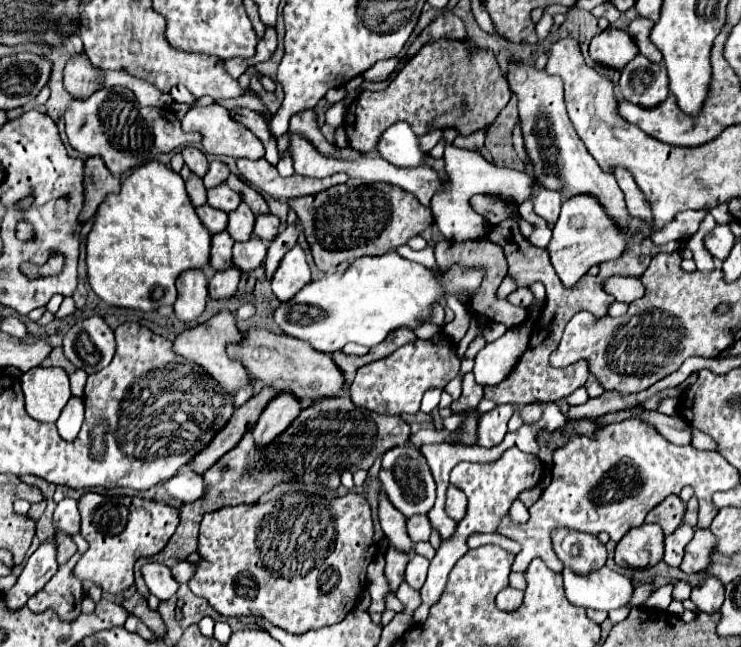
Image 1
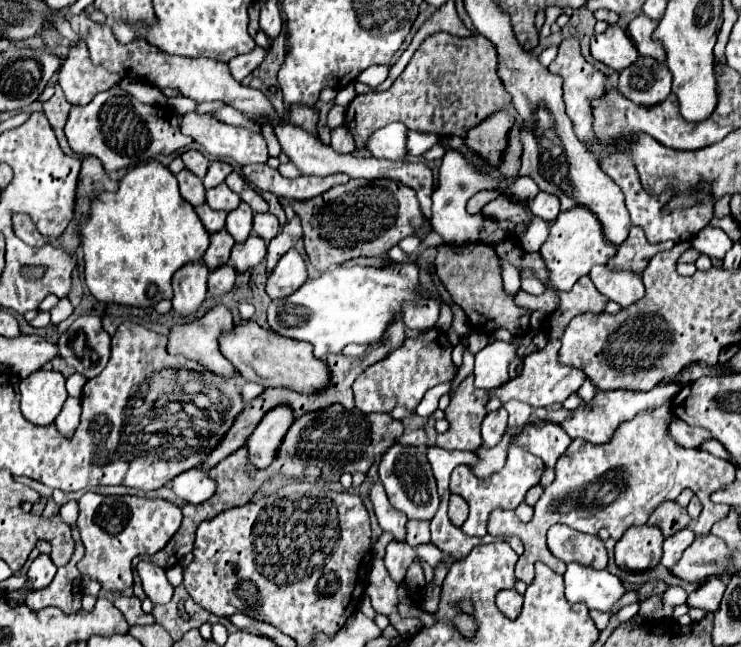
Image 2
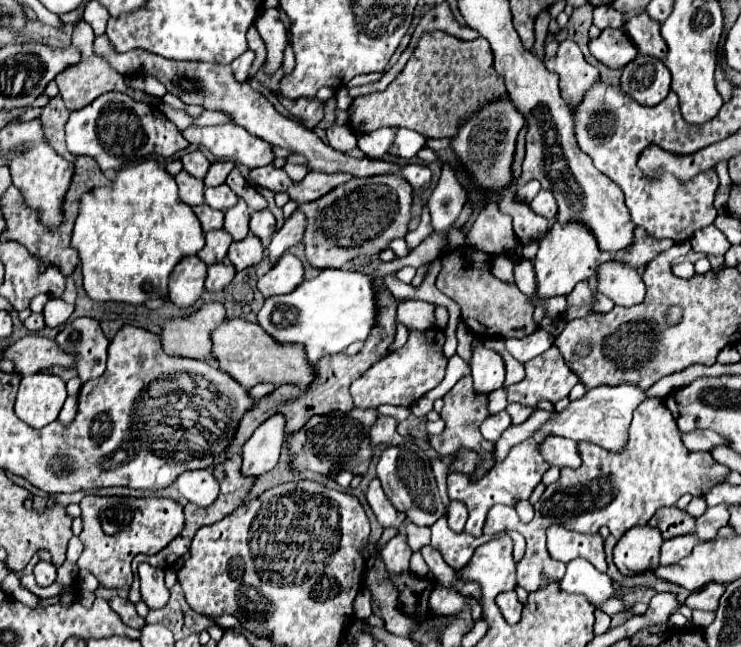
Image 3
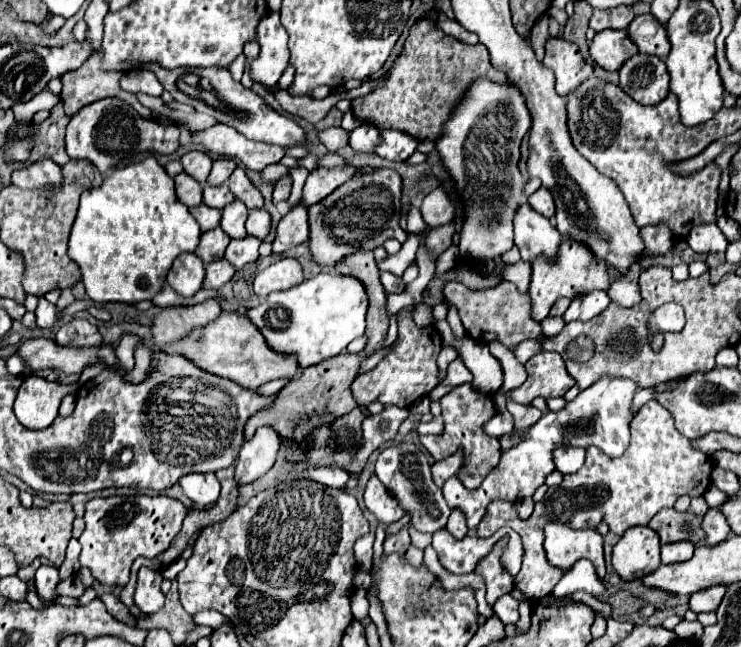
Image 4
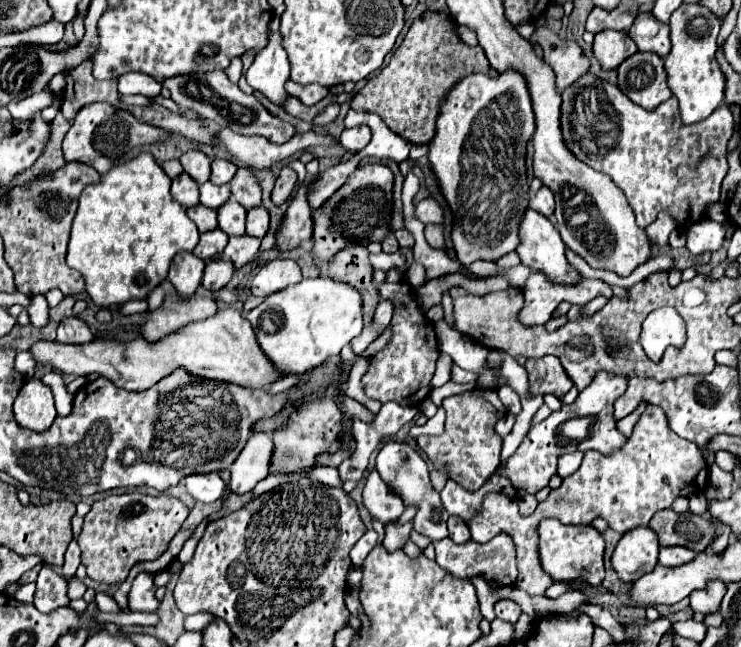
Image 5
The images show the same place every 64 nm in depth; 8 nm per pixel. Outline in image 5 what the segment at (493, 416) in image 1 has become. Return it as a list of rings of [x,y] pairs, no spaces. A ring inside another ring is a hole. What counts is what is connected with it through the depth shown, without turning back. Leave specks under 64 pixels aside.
[[[507,414],[505,417],[500,418],[498,422],[496,422],[496,434],[501,438],[508,435],[515,423],[515,416],[512,414]]]

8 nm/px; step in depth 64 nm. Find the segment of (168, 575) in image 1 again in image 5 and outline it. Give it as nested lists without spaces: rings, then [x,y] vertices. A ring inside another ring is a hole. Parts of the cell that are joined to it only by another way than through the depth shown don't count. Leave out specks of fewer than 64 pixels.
[[[140,572],[132,584],[132,590],[128,594],[128,606],[130,610],[138,612],[156,612],[160,606],[160,600],[154,596],[156,584],[154,576],[148,572]]]

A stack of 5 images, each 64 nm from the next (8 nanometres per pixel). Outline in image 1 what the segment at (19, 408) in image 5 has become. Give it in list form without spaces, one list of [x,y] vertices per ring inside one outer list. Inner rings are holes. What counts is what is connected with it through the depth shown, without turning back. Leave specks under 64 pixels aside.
[[[36,366],[22,374],[26,408],[40,422],[56,422],[66,402],[72,398],[70,378],[64,368]]]

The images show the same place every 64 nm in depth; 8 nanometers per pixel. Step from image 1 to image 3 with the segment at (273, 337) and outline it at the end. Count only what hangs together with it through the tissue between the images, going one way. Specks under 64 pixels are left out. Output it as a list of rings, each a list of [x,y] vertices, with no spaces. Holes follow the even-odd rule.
[[[244,318],[226,320],[216,328],[216,332],[212,332],[212,342],[214,342],[214,356],[218,360],[220,370],[228,372],[246,390],[262,382],[270,382],[274,386],[294,384],[298,388],[310,388],[310,384],[316,380],[314,366],[308,362],[302,344],[276,342],[256,322]]]

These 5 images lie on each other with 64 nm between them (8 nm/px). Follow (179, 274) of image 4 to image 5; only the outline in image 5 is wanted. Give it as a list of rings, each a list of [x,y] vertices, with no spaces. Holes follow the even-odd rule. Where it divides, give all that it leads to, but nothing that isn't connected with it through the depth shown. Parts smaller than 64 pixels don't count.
[[[180,252],[170,264],[168,280],[182,296],[194,296],[204,274],[204,262],[192,252]]]

